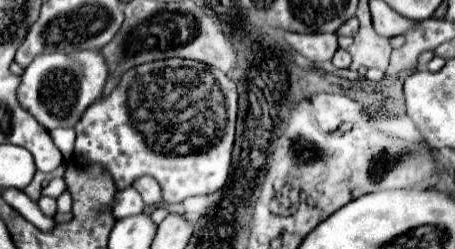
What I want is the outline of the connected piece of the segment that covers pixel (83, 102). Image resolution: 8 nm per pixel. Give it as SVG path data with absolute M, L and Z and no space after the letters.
M79 50L71 54L53 52L35 58L21 76L21 84L17 88L19 104L29 110L31 116L35 116L35 120L49 132L55 128L73 128L83 112L99 100L103 92L107 64L99 54L99 50Z

